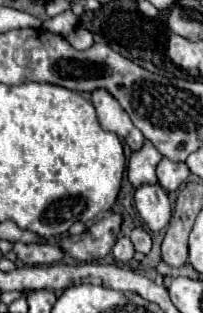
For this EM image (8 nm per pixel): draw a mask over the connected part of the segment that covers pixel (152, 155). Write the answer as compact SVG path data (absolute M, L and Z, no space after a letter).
M145 141L143 149L133 153L129 159L129 169L127 177L131 185L137 189L141 185L151 185L157 181L155 177L155 167L161 161L161 153L151 145L151 141Z

